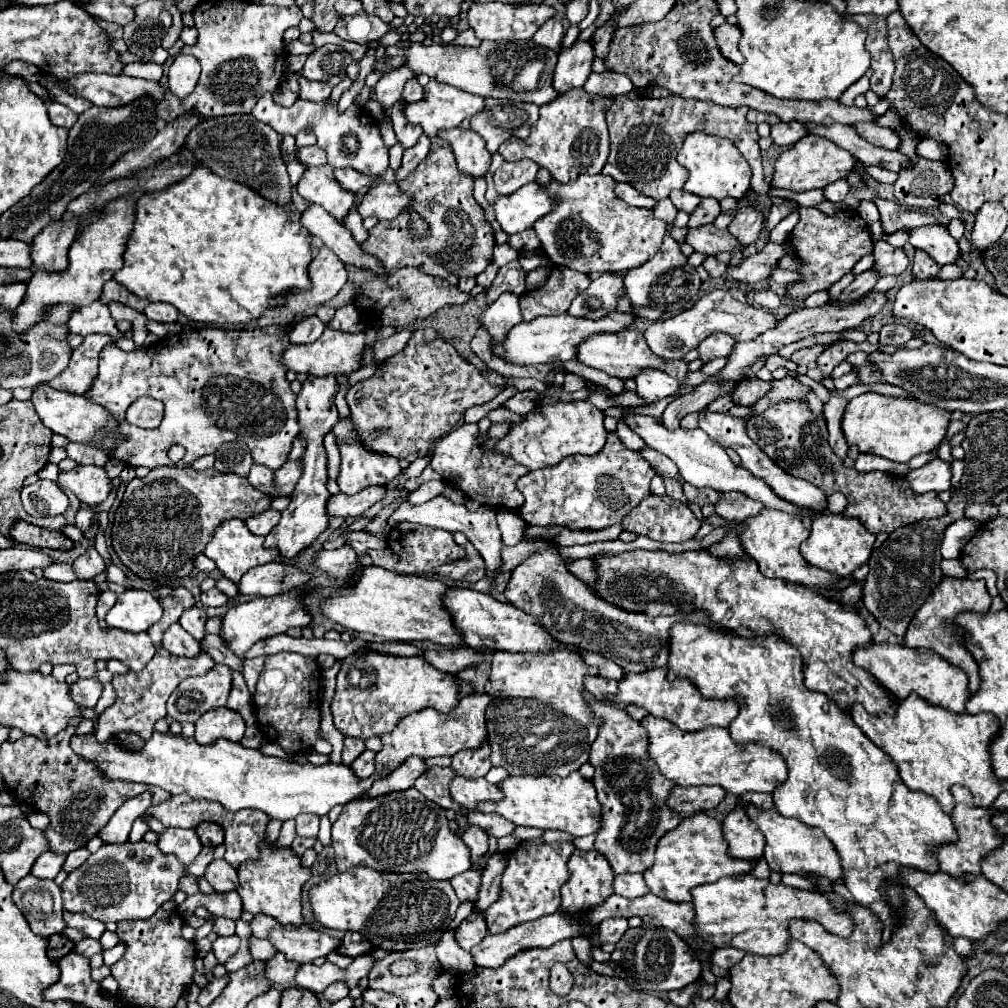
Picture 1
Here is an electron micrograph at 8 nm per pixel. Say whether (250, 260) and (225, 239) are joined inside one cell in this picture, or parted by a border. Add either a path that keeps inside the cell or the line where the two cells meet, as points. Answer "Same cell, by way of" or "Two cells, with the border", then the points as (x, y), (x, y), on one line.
Same cell, by way of (249, 261)

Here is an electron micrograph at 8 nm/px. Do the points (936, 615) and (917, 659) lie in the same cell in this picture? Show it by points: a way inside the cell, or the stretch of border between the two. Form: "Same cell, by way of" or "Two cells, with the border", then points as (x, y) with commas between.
Two cells, with the border (904, 645), (908, 648), (928, 649), (929, 651), (936, 652), (947, 663), (952, 663), (955, 667), (963, 670), (968, 675), (971, 693)

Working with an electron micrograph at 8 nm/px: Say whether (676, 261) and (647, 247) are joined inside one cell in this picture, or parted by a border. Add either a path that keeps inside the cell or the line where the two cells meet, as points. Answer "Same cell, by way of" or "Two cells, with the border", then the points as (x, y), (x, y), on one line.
Two cells, with the border (623, 275), (627, 271), (650, 261), (660, 250), (665, 233), (669, 230)

